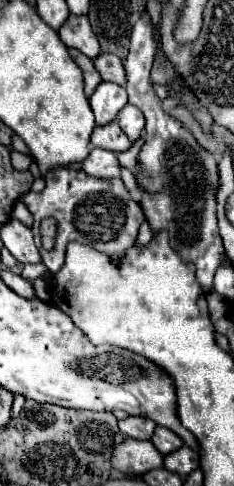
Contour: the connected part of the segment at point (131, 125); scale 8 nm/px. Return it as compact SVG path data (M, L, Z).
M126 105L126 107L118 113L118 123L120 123L122 131L130 137L130 141L136 141L136 139L142 135L144 125L146 125L142 111L140 111L138 107L134 107L134 105Z

